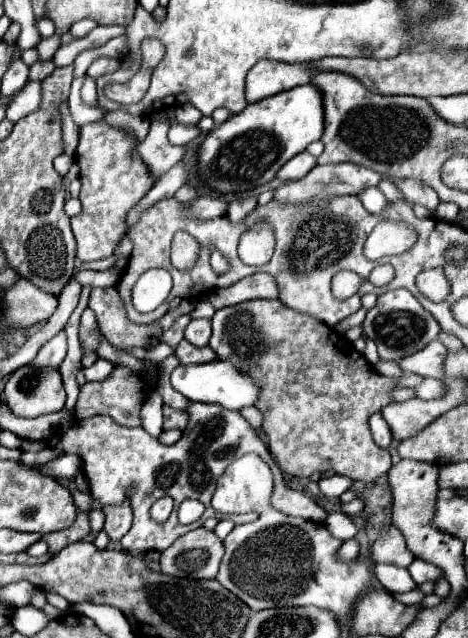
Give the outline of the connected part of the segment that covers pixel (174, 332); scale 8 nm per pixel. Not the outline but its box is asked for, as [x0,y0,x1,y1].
[161,314,191,348]

